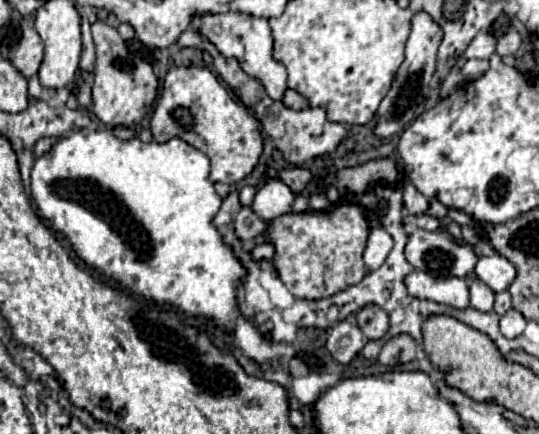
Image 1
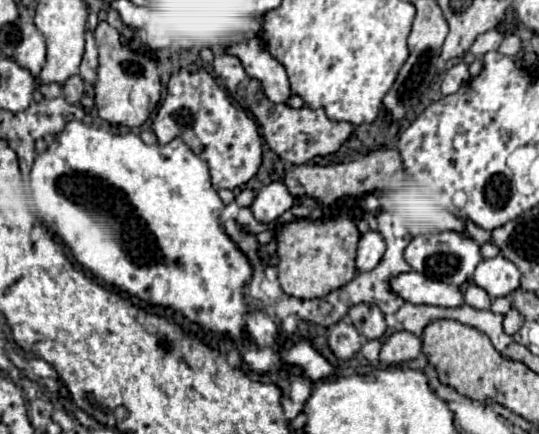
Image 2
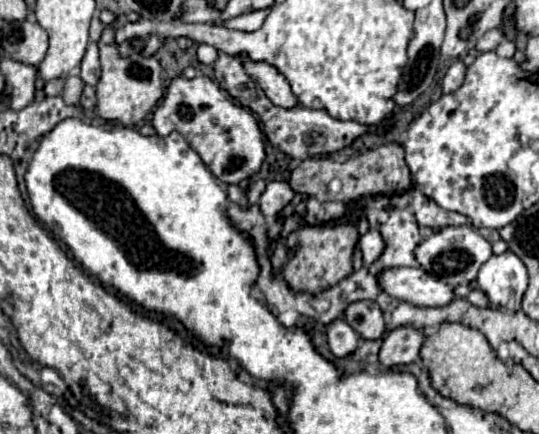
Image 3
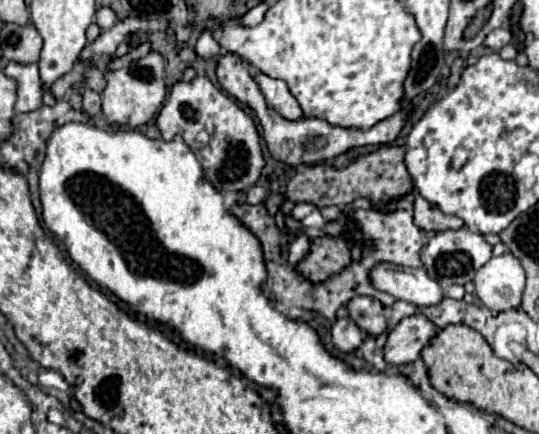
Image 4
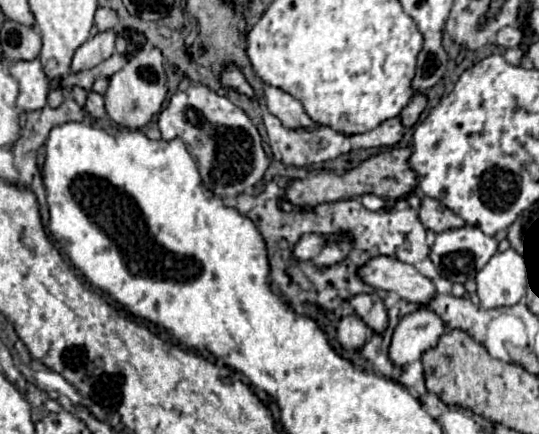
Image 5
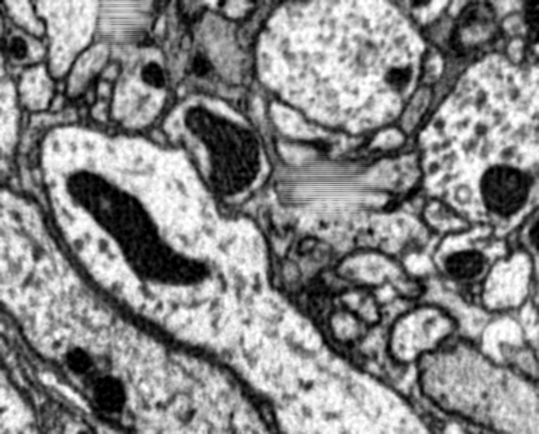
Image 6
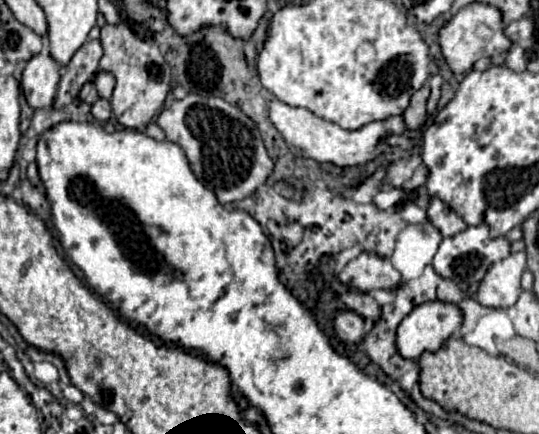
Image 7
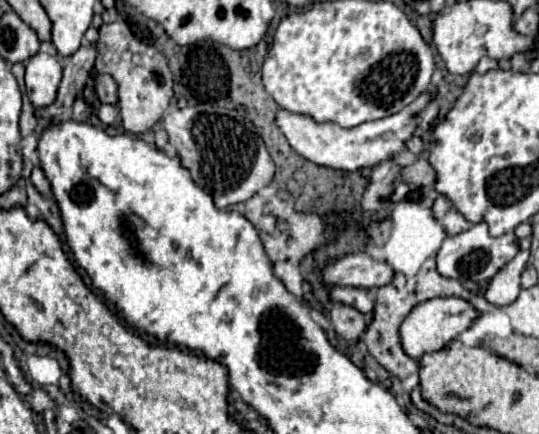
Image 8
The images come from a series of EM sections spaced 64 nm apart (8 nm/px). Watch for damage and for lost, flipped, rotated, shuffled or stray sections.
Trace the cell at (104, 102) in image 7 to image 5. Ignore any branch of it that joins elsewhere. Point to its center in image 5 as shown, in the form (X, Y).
(94, 105)

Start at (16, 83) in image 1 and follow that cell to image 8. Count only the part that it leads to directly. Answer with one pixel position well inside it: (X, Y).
(44, 72)

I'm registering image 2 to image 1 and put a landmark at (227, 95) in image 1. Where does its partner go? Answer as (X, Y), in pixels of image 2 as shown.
(228, 97)

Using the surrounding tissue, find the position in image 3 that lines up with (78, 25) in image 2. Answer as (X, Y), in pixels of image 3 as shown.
(81, 24)

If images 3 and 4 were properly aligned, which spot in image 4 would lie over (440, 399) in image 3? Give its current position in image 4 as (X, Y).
(443, 396)

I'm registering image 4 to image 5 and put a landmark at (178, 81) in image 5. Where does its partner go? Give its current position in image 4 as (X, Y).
(179, 80)

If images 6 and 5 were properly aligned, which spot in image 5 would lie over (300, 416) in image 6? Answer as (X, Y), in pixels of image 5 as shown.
(304, 418)

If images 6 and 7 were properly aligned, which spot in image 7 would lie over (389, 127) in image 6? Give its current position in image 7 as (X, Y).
(389, 125)

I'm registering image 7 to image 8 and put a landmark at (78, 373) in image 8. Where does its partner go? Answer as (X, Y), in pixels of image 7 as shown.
(81, 371)

